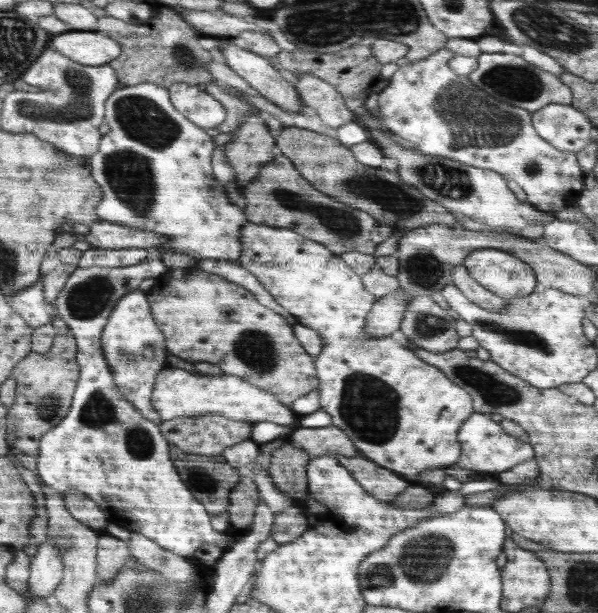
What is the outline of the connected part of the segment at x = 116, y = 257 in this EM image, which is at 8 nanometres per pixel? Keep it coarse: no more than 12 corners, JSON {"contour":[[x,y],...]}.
{"contour":[[89,248],[78,267],[123,268],[149,258],[150,250]]}

